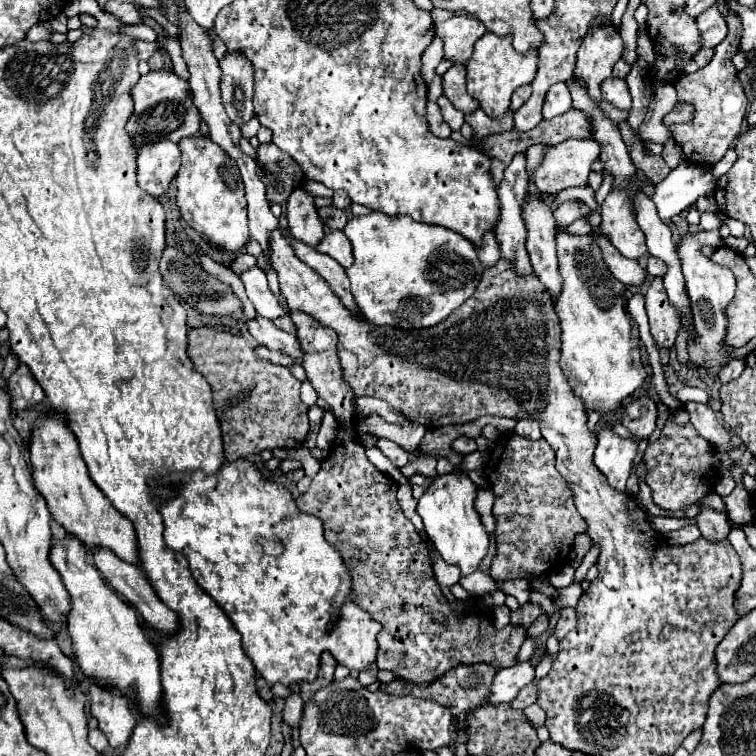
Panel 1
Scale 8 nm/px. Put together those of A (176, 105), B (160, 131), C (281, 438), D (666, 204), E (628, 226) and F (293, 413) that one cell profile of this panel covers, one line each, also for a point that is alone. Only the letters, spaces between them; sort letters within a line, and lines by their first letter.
A B
C F
D
E

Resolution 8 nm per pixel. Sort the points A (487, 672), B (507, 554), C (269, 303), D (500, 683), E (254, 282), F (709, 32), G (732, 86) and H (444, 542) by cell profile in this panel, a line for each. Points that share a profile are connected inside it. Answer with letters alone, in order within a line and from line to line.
A
B
C E
D
F
G
H

